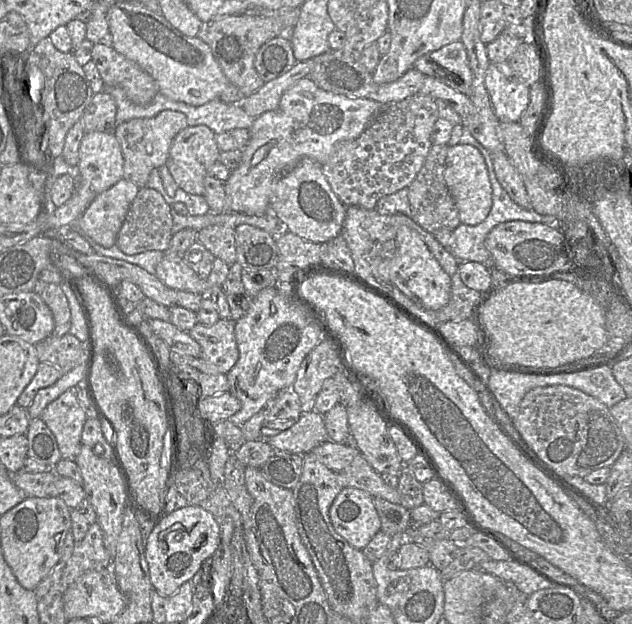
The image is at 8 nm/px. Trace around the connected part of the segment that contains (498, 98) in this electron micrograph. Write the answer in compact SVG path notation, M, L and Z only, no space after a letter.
M490 62L484 85L499 121L518 122L529 104L530 86L516 75L509 62Z

